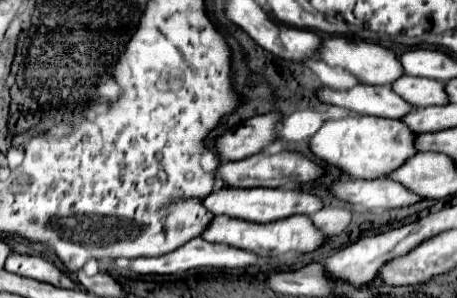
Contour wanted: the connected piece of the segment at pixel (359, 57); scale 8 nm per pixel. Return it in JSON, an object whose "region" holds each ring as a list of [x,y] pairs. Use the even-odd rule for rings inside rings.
{"region":[[[327,37],[327,39],[323,39],[321,51],[319,51],[319,59],[325,61],[327,65],[347,69],[357,79],[361,79],[361,83],[367,83],[367,85],[391,85],[393,81],[397,81],[399,77],[405,75],[399,57],[391,49],[385,49],[385,47],[377,45],[377,43],[361,41],[361,39]]]}

